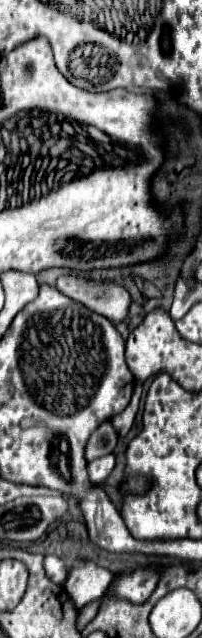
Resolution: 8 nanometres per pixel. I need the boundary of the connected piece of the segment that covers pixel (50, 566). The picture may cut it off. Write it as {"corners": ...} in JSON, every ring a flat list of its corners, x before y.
{"corners":[[47,555,43,559,43,567,45,567,45,575,55,583,55,585,63,585,65,577,67,577,67,567,65,563,57,557,57,555]]}

